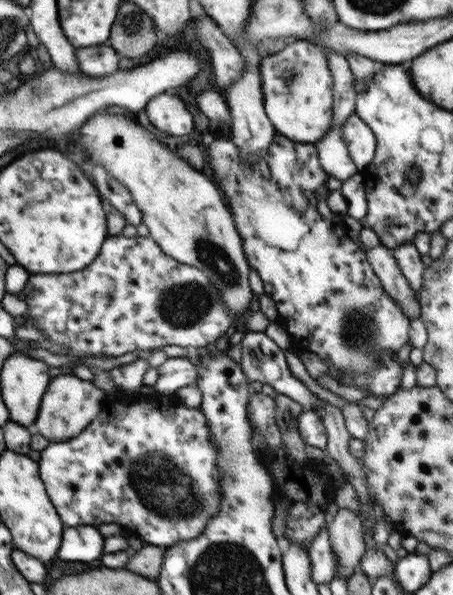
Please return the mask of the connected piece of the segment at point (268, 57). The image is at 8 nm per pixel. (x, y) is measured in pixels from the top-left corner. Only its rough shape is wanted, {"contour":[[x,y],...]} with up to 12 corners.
{"contour":[[271,46],[261,62],[275,131],[315,144],[331,130],[321,47]]}

